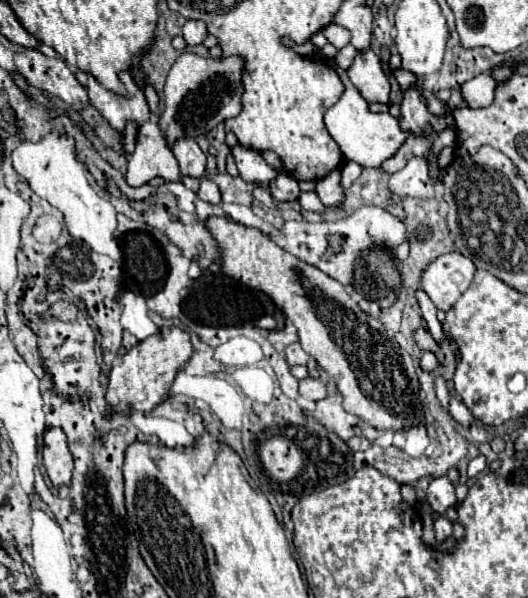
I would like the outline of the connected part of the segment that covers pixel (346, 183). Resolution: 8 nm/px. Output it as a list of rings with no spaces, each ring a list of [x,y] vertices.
[[[345,162],[345,166],[341,168],[341,188],[349,188],[359,178],[361,172],[363,172],[363,168],[359,164]]]

